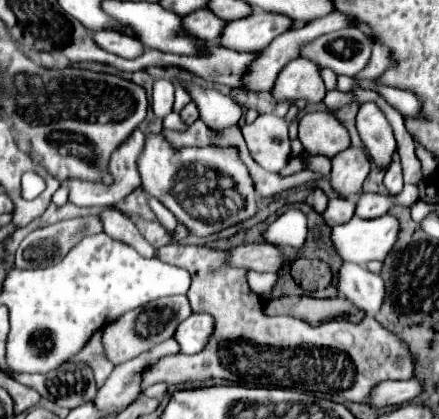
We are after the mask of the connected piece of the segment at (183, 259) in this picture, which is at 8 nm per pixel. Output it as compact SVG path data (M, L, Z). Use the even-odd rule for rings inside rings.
M164 245L156 251L156 259L182 267L190 273L192 285L188 289L188 301L194 313L208 313L214 317L214 331L212 339L208 339L204 351L196 355L172 355L158 359L154 365L144 369L142 375L142 389L154 383L168 383L176 385L180 381L206 381L206 379L226 379L226 381L240 381L248 385L262 385L262 387L288 387L288 389L302 389L304 393L318 393L318 395L338 395L346 401L362 403L366 401L370 389L386 379L410 379L414 365L408 347L390 331L386 331L374 317L364 317L360 323L350 321L326 321L318 327L310 327L302 319L290 317L266 317L262 313L260 297L248 287L246 283L246 269L226 267L224 251L198 247L198 245Z

